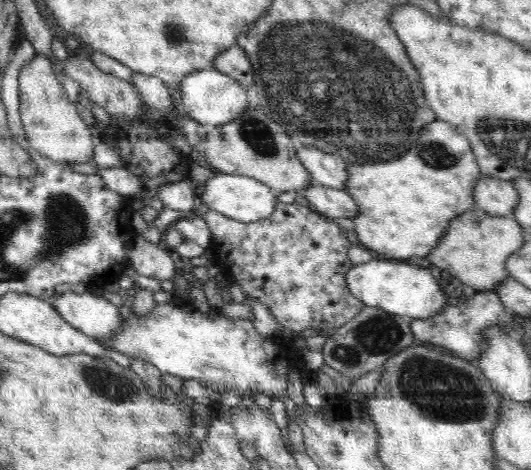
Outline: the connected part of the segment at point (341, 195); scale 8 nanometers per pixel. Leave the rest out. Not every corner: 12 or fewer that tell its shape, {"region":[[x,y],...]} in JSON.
{"region":[[304,189],[310,208],[327,218],[354,218],[358,204],[344,189]]}

